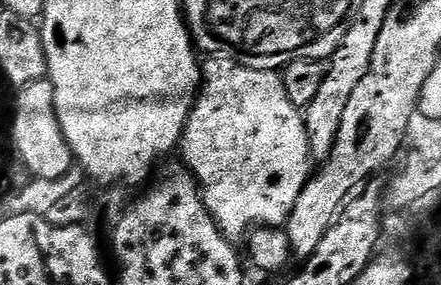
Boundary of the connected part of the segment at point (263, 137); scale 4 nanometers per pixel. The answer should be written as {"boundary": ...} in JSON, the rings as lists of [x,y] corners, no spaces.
{"boundary":[[[206,56],[201,66],[202,87],[182,135],[181,163],[194,173],[204,202],[227,240],[238,242],[255,228],[283,227],[292,214],[292,206],[296,206],[296,198],[300,198],[300,190],[304,190],[312,175],[303,113],[292,106],[281,71],[256,70],[223,56]]]}

